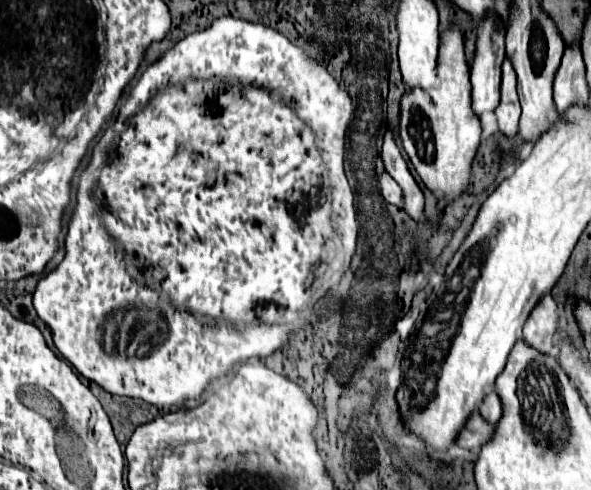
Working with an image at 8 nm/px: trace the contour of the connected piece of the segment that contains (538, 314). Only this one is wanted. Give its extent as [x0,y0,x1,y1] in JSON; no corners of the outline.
[524,293,558,355]

